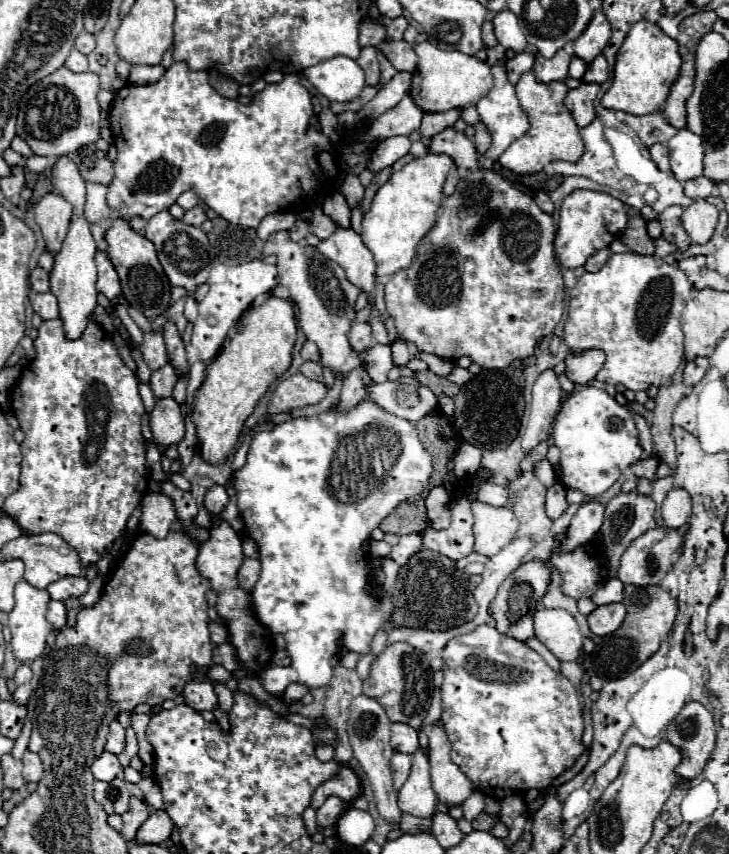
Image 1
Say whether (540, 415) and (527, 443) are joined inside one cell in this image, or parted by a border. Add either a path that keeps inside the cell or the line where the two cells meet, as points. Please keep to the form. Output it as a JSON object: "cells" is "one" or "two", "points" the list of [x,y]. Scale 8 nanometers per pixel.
{"cells":"one","points":[[535,429]]}

